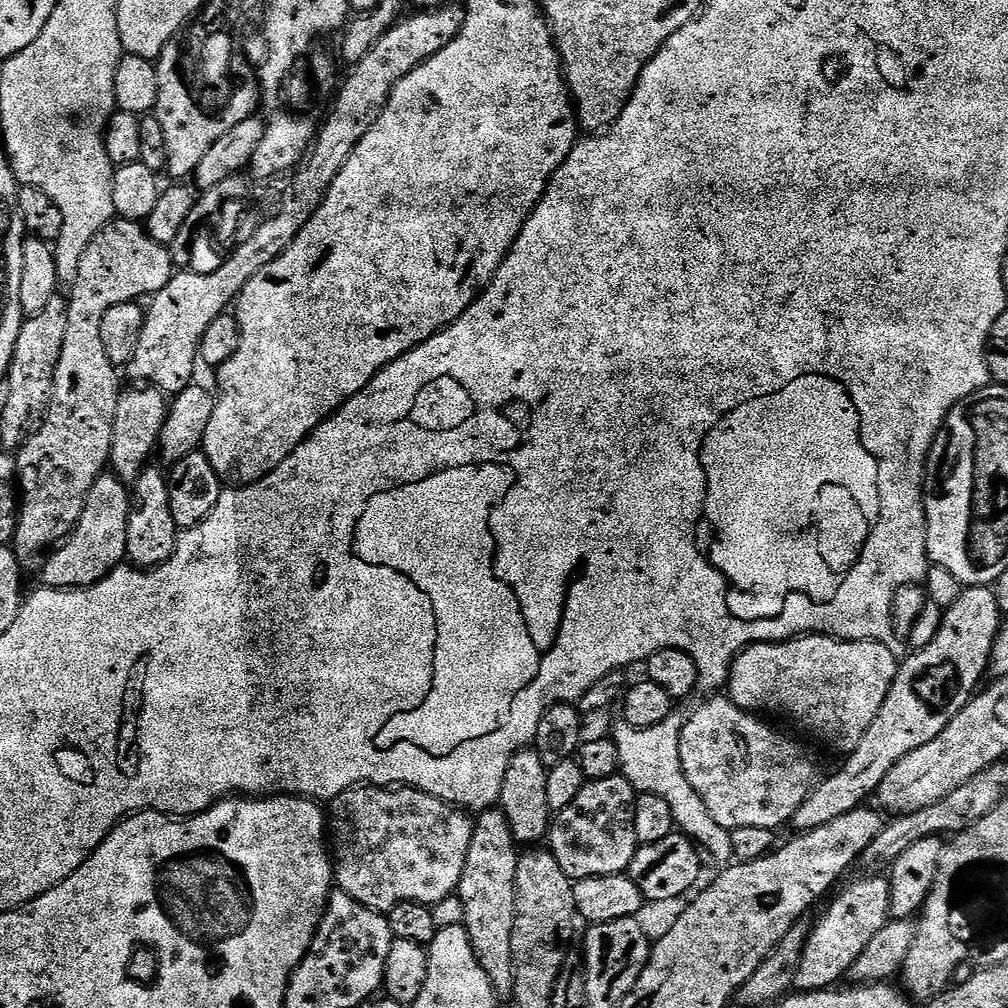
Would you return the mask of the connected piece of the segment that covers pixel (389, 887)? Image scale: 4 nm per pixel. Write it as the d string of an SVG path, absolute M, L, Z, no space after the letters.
M365 782L346 790L330 801L326 812L335 887L362 906L385 914L402 902L435 906L451 900L462 882L462 870L466 870L466 854L470 854L473 827L473 817L465 809L417 788L377 786Z

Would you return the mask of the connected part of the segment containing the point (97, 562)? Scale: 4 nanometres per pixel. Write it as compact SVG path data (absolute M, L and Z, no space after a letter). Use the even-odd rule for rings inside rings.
M103 479L94 482L94 486L88 491L82 518L77 522L71 536L43 561L45 585L66 589L91 588L93 584L102 582L115 568L125 563L128 554L126 519L123 515L112 516L112 492L104 488L104 483Z

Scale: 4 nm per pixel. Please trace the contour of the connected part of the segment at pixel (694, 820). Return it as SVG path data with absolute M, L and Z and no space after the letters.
M675 722L646 728L644 730L646 736L656 736L656 749L652 752L652 764L625 763L622 775L636 787L637 793L649 792L666 798L666 802L670 802L670 810L674 810L674 822L677 829L689 840L699 845L707 855L709 852L716 860L731 861L733 859L731 831L718 826L718 822L714 822L710 810L706 810L706 802L702 802L702 798L684 777L680 761L680 729L681 725Z

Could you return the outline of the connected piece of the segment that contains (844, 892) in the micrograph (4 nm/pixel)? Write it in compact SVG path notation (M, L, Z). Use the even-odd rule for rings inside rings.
M880 874L864 875L868 876L854 881L853 884L845 883L827 901L828 909L821 914L820 921L816 925L814 923L811 925L808 940L804 943L804 953L800 956L800 965L796 971L794 988L797 993L822 992L839 985L841 983L839 980L843 981L847 977L850 966L858 962L858 954L866 950L874 934L878 934L878 930L882 930L882 926L888 923L890 919L888 881Z

